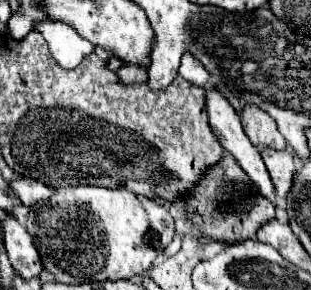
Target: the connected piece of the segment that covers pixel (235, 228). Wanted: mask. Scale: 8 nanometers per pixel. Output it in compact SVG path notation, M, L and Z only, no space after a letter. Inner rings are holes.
M224 152L222 162L218 162L218 166L214 166L206 174L206 178L202 178L198 190L204 190L204 198L198 196L198 202L196 200L188 202L186 214L188 216L192 212L200 214L208 226L204 228L206 234L210 234L210 238L214 240L224 240L224 242L248 240L256 236L262 224L274 218L274 204L260 194L258 186L244 174L244 170L238 166L238 162L232 158L230 152Z

